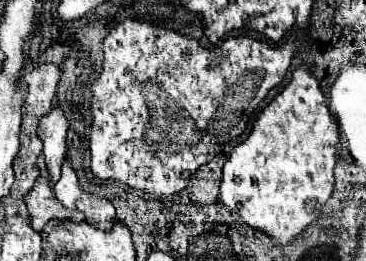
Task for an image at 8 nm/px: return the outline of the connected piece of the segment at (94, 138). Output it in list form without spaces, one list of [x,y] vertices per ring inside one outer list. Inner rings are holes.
[[[122,18],[106,36],[102,72],[100,72],[100,78],[92,86],[92,100],[90,102],[92,102],[92,112],[94,112],[94,124],[92,124],[92,136],[90,136],[90,170],[94,172],[94,176],[98,176],[102,180],[118,180],[122,184],[128,184],[128,186],[142,190],[146,194],[152,194],[152,196],[172,196],[172,194],[184,190],[186,184],[190,182],[192,174],[200,166],[210,162],[214,156],[218,156],[226,142],[230,142],[232,138],[236,138],[238,134],[244,132],[244,128],[250,120],[248,114],[252,114],[256,110],[256,106],[264,100],[264,96],[270,92],[272,86],[276,86],[284,80],[286,70],[290,68],[290,62],[294,58],[294,52],[296,52],[294,42],[274,44],[270,48],[268,44],[258,42],[258,40],[248,38],[248,36],[236,36],[236,38],[224,40],[216,48],[204,48],[198,40],[188,38],[184,34],[178,34],[174,30],[166,30],[166,28],[160,28],[152,22],[138,20],[138,18]],[[126,136],[136,136],[136,142],[126,142]]]

